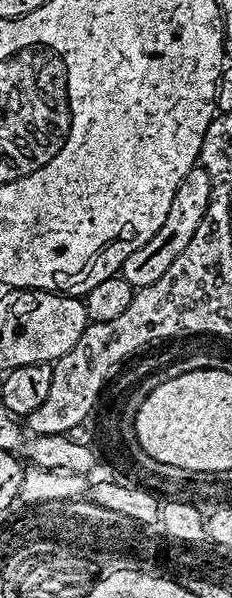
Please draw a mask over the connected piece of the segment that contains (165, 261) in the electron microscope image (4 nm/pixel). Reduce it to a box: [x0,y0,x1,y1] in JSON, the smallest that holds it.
[119,164,212,288]

